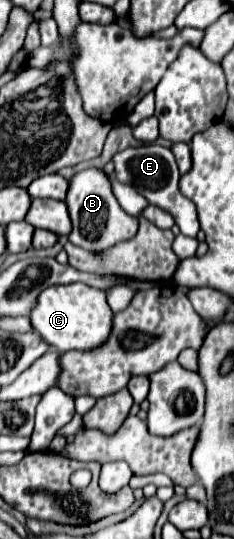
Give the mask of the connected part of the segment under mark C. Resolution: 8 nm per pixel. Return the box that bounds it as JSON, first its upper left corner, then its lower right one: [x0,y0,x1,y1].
[29,283,113,353]

